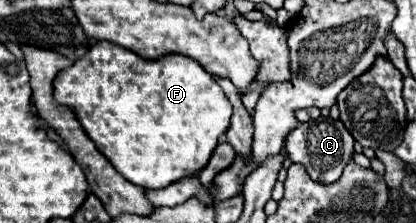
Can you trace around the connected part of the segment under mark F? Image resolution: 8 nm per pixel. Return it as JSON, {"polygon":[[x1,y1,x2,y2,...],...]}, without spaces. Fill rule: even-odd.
{"polygon":[[106,40,88,46,82,58,76,58,72,66,56,74,54,100,60,106,74,110,76,120,88,138,126,180,156,190,200,172,226,132,232,114,232,106,222,88,198,62,194,62,194,58,184,54,166,54,156,60,146,60]]}

